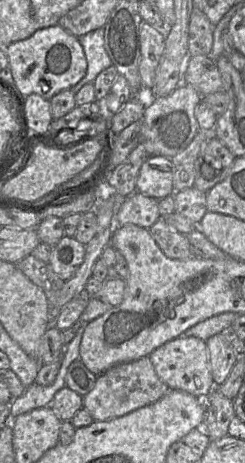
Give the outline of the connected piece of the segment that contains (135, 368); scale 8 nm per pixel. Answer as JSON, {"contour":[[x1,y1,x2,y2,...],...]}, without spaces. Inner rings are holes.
{"contour":[[149,357,111,367,97,376,94,388,83,396,83,409,88,411,94,421,121,417,136,409,161,399,169,387,163,383]]}

